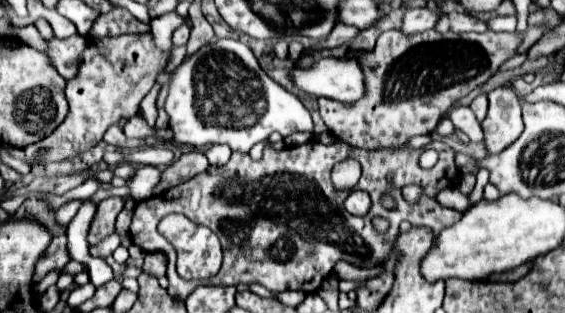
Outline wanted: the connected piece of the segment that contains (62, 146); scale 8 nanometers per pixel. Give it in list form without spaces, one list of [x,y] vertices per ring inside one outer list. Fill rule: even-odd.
[[[123,34],[123,36],[111,36],[111,38],[93,38],[87,44],[87,50],[83,50],[83,54],[79,56],[77,76],[67,80],[65,96],[67,96],[69,112],[65,120],[45,140],[23,148],[27,160],[29,162],[61,162],[61,160],[71,160],[91,150],[93,146],[97,146],[103,140],[103,134],[107,132],[109,126],[121,122],[121,118],[131,118],[139,112],[139,102],[151,90],[157,76],[163,72],[167,60],[169,60],[169,52],[161,52],[153,44],[151,34]]]

